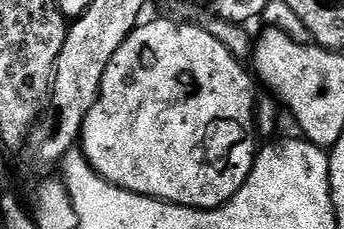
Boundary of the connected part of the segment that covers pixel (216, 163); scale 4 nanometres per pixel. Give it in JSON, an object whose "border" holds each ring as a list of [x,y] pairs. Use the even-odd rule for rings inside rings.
{"border":[[[155,20],[152,24],[140,23],[129,38],[113,54],[113,62],[105,70],[105,78],[101,82],[101,90],[93,110],[89,110],[89,118],[85,118],[81,151],[93,171],[105,178],[113,186],[136,192],[142,196],[152,196],[155,200],[165,200],[168,204],[180,204],[182,208],[220,208],[226,200],[231,200],[237,190],[249,178],[251,167],[255,165],[257,137],[255,131],[255,103],[257,94],[251,85],[253,76],[235,61],[235,56],[214,36],[195,24],[174,24],[171,20]]]}

